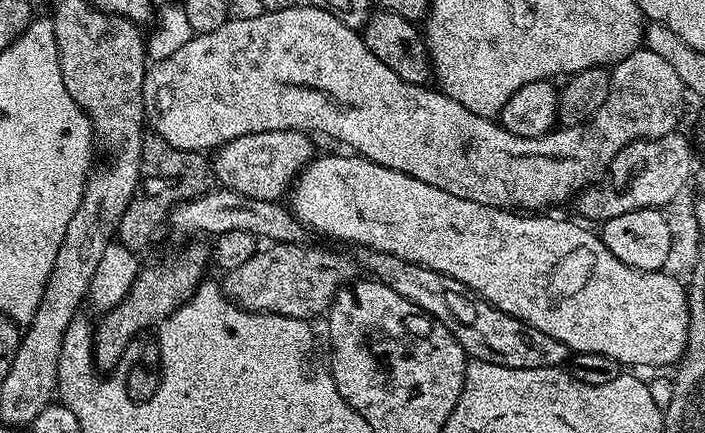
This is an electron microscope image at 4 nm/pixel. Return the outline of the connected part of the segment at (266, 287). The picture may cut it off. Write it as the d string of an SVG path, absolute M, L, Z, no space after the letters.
M272 244L267 248L268 250L258 250L255 255L253 255L249 261L244 262L242 266L236 267L234 270L225 273L223 277L225 280L222 280L222 290L224 294L231 300L233 303L239 304L240 307L248 310L249 312L268 312L278 314L282 317L292 317L298 318L299 320L314 320L314 317L320 315L325 315L328 309L331 307L334 297L336 297L337 290L342 288L344 284L351 283L357 277L358 274L358 264L357 261L352 257L348 258L344 254L334 252L332 250L322 250L320 248L310 248L308 244Z

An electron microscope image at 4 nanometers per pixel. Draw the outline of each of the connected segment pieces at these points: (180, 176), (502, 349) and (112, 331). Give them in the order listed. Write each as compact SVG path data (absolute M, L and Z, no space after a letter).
M155 134L145 135L140 159L140 181L134 190L134 198L130 198L130 206L126 206L116 227L119 242L132 252L143 253L152 235L159 230L160 223L169 219L175 205L205 196L217 184L213 161L205 153L178 150L178 146L170 146L166 138Z
M484 303L481 308L476 308L476 304L464 304L464 312L456 308L456 328L460 328L460 345L474 360L511 368L559 368L570 360L570 349L558 342L558 338L534 330L534 326L524 324L492 304Z
M188 242L184 249L177 254L173 260L164 260L161 264L148 264L145 263L141 267L137 277L134 278L133 285L130 286L129 292L123 298L122 301L118 302L112 309L105 311L99 318L100 325L97 323L94 328L92 336L92 350L95 358L96 367L99 371L110 372L113 371L121 359L127 355L128 343L139 334L143 328L159 325L160 322L172 312L178 310L180 306L187 302L188 299L196 292L197 288L200 287L202 281L205 279L204 267L209 267L210 264L210 252L207 247L204 248L203 243L200 242Z

